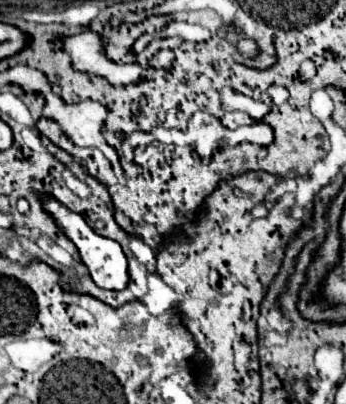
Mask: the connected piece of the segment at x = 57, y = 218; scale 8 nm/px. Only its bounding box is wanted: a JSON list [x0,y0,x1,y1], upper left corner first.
[39,197,129,291]

